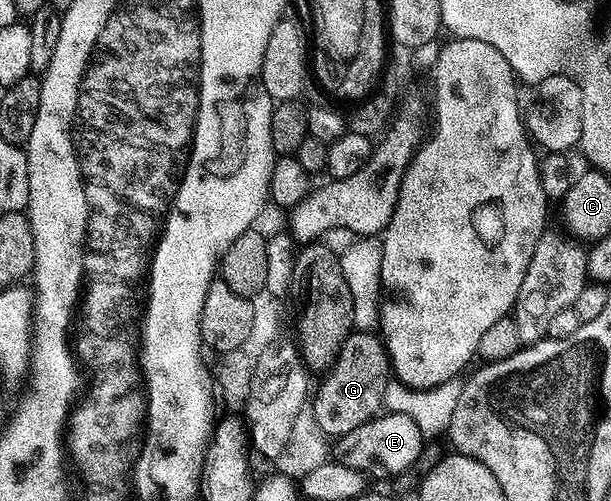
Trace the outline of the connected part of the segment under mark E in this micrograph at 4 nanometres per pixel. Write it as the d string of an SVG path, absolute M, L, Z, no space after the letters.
M383 411L374 416L364 426L356 426L356 430L348 430L348 434L337 437L333 441L333 459L339 464L350 466L352 470L369 474L373 468L383 468L389 474L397 474L408 470L412 462L416 462L424 443L420 426L408 418L406 414Z

